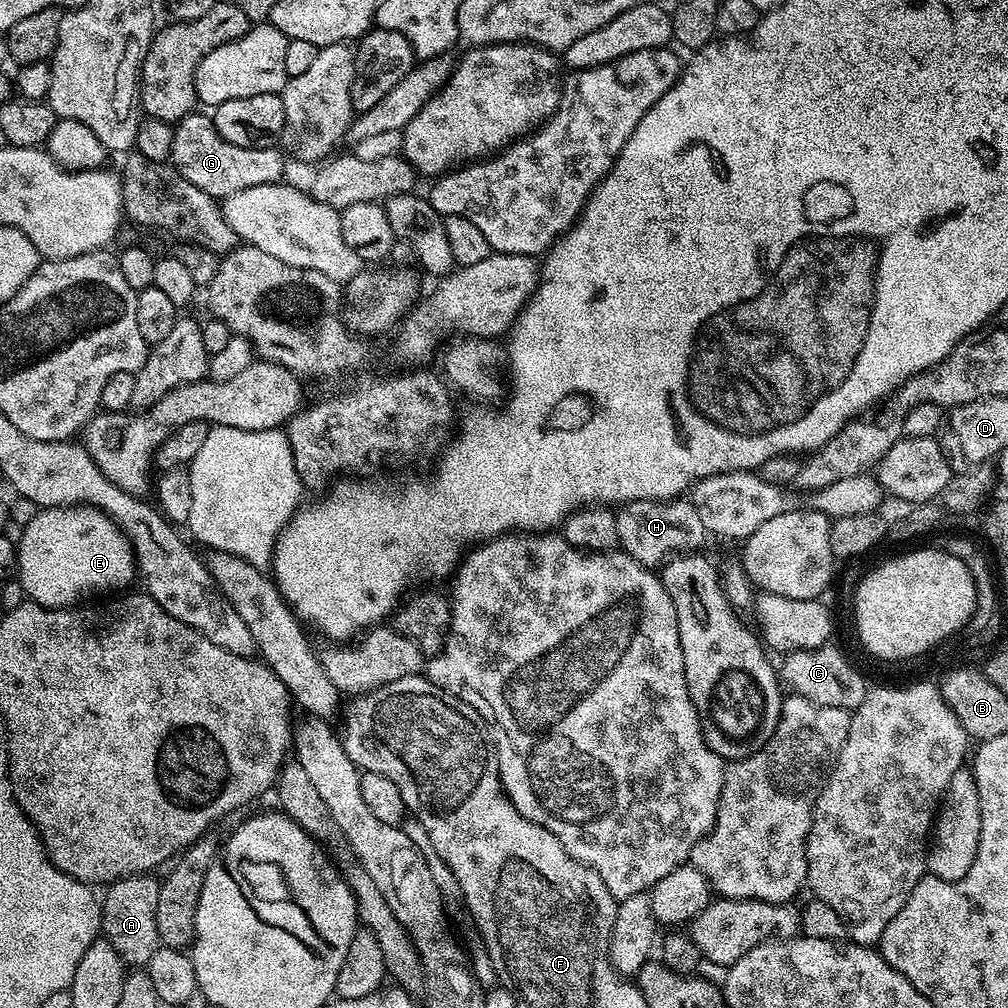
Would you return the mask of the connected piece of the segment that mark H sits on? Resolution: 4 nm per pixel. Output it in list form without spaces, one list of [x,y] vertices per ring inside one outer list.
[[[688,498],[671,500],[632,500],[615,509],[618,522],[620,548],[634,558],[643,568],[659,569],[669,558],[677,554],[692,554],[706,539],[702,518]]]

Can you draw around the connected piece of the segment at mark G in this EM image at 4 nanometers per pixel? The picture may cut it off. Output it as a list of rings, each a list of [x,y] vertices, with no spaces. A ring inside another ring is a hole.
[[[208,114],[183,116],[174,127],[170,163],[180,172],[181,181],[208,196],[227,198],[250,186],[275,184],[283,177],[280,176],[284,172],[283,159],[285,160],[285,157],[281,149],[276,146],[251,148],[226,142],[226,138],[218,134],[218,130],[212,124],[211,115]]]

